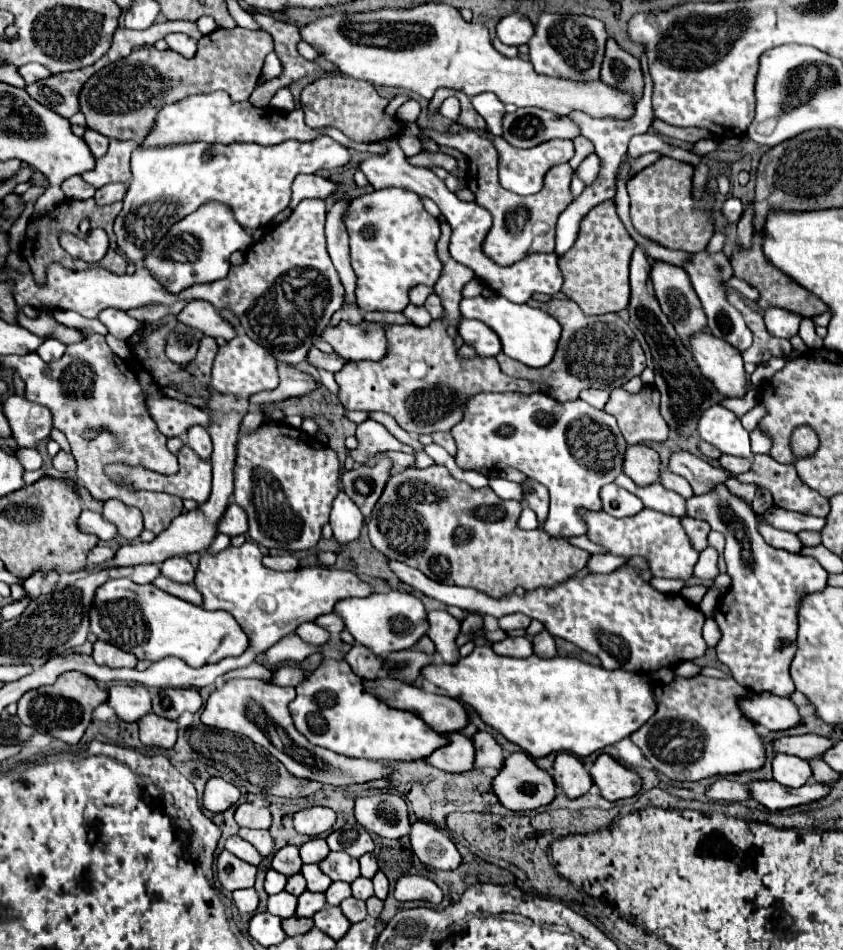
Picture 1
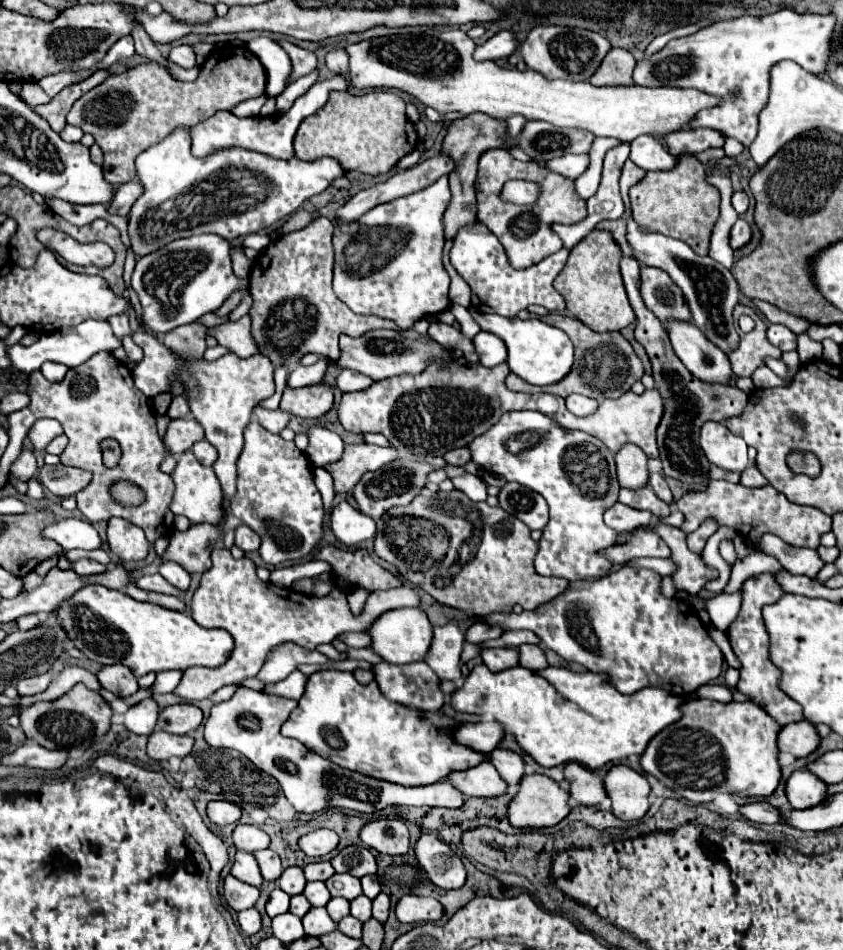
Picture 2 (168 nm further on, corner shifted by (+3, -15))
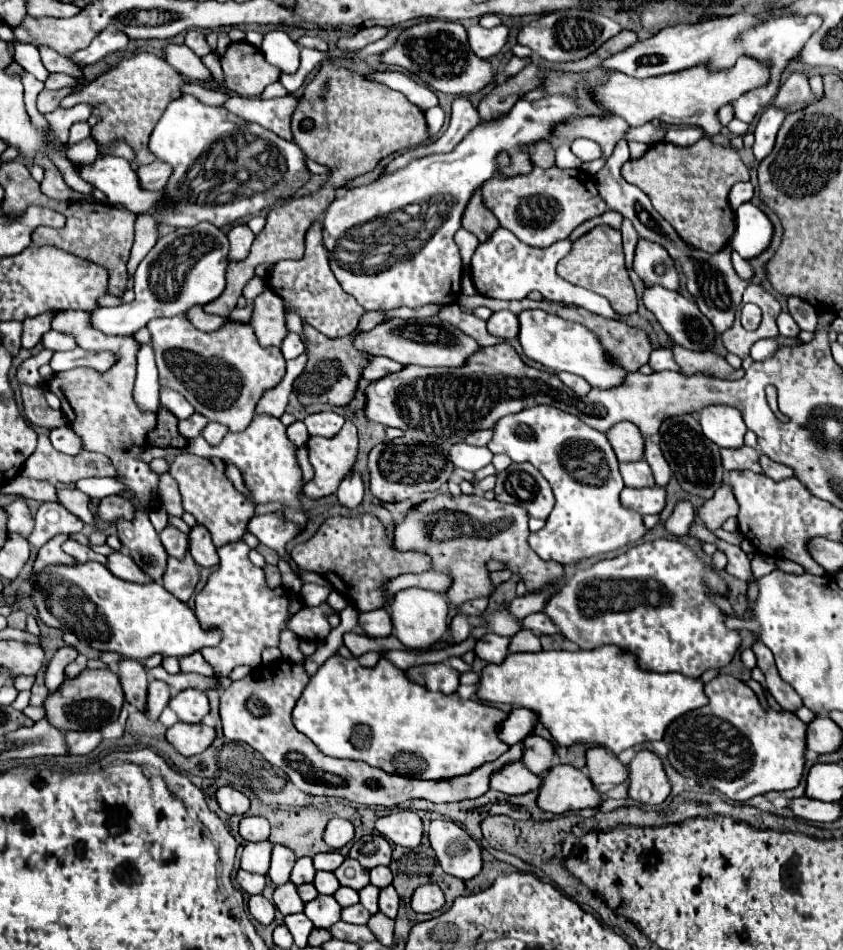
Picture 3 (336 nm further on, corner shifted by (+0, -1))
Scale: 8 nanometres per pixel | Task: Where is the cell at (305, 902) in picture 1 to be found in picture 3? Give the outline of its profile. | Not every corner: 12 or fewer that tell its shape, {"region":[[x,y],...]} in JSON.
{"region":[[331,895],[305,905],[317,929],[339,921],[341,905]]}

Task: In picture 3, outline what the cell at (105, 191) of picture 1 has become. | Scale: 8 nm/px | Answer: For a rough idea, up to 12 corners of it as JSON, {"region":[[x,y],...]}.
{"region":[[163,161],[141,165],[145,189],[165,189],[173,167]]}

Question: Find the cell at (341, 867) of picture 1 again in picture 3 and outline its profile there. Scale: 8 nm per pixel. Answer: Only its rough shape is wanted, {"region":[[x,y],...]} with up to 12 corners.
{"region":[[345,859],[335,875],[343,887],[369,885],[369,871]]}

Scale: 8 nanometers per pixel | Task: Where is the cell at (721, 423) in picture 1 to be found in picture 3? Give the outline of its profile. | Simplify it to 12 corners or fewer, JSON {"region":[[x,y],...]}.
{"region":[[707,405],[699,423],[707,439],[737,449],[747,431],[741,411]]}

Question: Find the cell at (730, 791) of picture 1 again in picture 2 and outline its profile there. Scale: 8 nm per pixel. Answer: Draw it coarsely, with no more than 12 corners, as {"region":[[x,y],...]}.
{"region":[[768,801],[740,805],[752,823],[780,823],[780,811]]}

